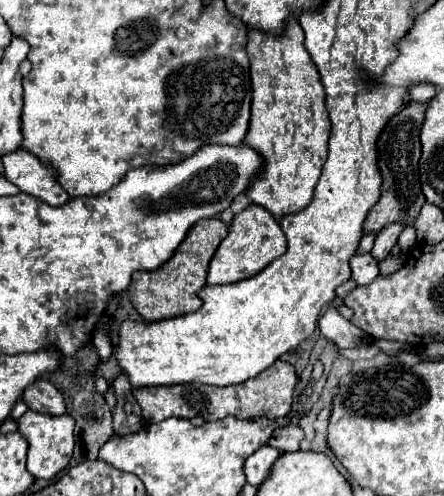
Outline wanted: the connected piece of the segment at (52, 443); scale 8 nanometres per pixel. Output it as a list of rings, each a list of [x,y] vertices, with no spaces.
[[[27,410],[21,418],[19,418],[19,432],[27,438],[29,442],[29,450],[27,450],[27,470],[35,476],[35,478],[43,478],[43,480],[51,480],[57,472],[61,472],[63,468],[67,468],[71,456],[73,456],[73,428],[75,428],[75,420],[69,414],[63,416],[53,416],[53,414],[41,414],[41,412],[33,412]]]

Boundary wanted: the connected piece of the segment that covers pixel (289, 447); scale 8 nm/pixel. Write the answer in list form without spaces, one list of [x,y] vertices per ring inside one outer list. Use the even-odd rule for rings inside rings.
[[[287,424],[281,426],[279,430],[275,430],[275,434],[269,438],[269,444],[279,448],[281,452],[295,452],[299,450],[299,442],[303,440],[303,430],[295,424]]]

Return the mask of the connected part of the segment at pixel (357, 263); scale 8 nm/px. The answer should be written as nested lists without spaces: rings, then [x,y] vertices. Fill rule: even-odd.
[[[371,252],[367,254],[355,254],[351,260],[351,270],[353,270],[353,276],[351,280],[355,280],[359,286],[365,286],[369,282],[375,280],[375,276],[379,274],[379,268],[377,268],[377,262],[375,258],[371,256]]]

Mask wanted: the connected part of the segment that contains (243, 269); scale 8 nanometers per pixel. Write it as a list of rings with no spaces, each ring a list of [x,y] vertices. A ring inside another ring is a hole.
[[[249,204],[231,220],[227,238],[219,244],[215,256],[211,258],[207,284],[231,284],[251,278],[281,254],[285,254],[285,234],[279,222],[269,214],[269,210],[259,208],[257,204]]]

